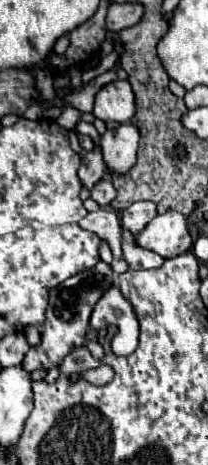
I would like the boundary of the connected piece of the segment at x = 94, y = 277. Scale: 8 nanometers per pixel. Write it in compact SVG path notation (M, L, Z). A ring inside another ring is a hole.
M99 261L91 269L85 269L61 285L53 287L49 291L49 307L47 307L47 319L41 327L41 343L37 347L31 347L21 363L25 371L35 371L35 369L51 369L57 367L65 355L69 355L73 349L85 345L85 333L89 329L89 315L95 307L95 303L101 299L105 289L109 289L113 283L113 269L111 265Z

